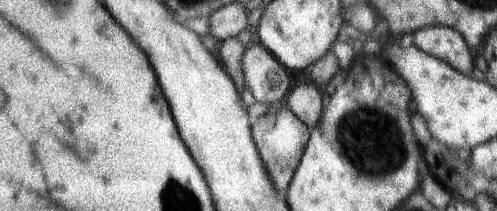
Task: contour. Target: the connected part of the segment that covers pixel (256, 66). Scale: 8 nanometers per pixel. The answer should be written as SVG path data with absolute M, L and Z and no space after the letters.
M256 40L245 46L241 71L256 102L274 106L292 88L286 68Z

